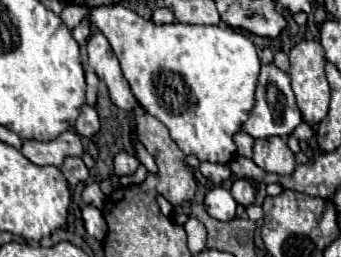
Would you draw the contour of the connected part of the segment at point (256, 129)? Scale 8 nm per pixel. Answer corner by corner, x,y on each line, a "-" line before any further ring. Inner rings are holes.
262,64
256,88
256,106
252,108
248,120
244,122
242,130
252,138
268,138
268,136
290,136
294,128
302,122
300,108
296,104
294,92
290,88
288,72
282,72
276,64

